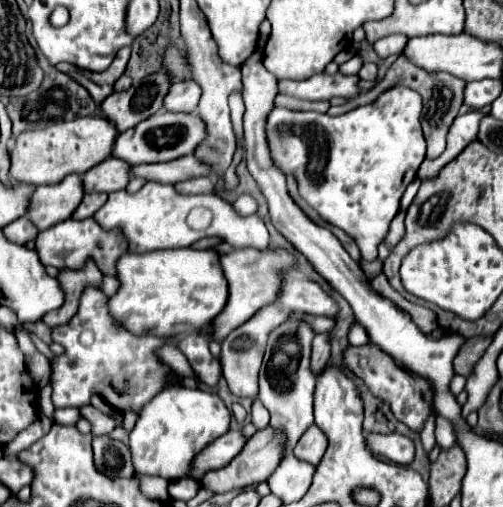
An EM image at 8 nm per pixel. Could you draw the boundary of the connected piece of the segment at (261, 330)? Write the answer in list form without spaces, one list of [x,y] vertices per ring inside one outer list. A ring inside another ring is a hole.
[[[267,305],[265,309],[261,309],[261,313],[253,315],[247,323],[233,329],[221,341],[221,355],[219,355],[221,373],[223,373],[223,377],[225,377],[233,395],[249,397],[249,399],[257,397],[257,393],[259,393],[259,367],[261,367],[261,361],[263,361],[261,355],[265,353],[265,341],[267,341],[269,329],[275,329],[287,317],[289,317],[289,313],[281,311],[277,305]]]

